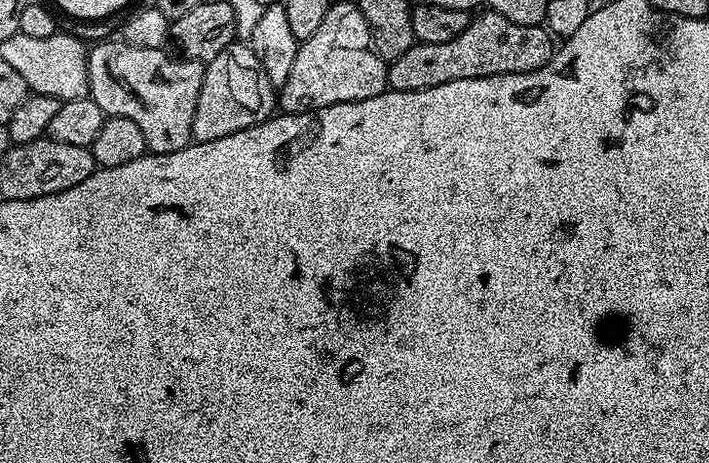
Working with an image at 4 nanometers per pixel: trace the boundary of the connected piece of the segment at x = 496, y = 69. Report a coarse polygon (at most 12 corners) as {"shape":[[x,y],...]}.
{"shape":[[491,10],[450,42],[388,64],[393,92],[522,74],[554,55],[547,27]]}

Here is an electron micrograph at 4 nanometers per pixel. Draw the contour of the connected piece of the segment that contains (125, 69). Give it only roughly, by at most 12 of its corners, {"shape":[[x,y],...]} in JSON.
{"shape":[[91,45],[88,96],[147,151],[193,143],[205,65]]}

